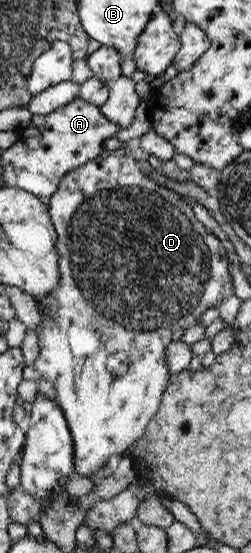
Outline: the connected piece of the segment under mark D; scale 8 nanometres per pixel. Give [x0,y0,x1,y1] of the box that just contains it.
[25,144,234,477]

